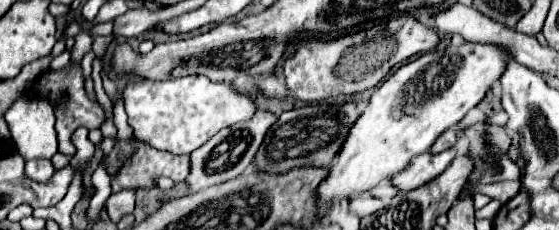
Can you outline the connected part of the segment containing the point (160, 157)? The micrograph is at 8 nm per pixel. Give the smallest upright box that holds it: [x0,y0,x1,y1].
[111,144,189,192]

